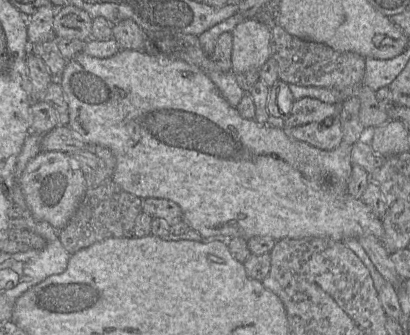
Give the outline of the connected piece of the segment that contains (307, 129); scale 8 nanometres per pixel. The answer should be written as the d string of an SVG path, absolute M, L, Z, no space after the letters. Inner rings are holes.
M302 97L293 102L282 128L295 140L322 150L333 150L341 144L343 138L340 114L341 104Z

